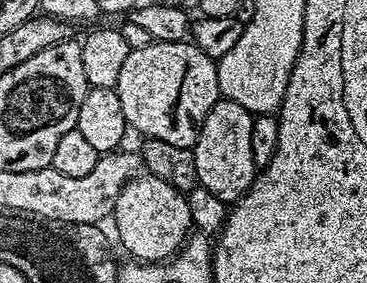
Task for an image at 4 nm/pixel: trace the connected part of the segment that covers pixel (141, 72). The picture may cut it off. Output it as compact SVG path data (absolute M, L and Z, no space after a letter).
M152 42L149 46L132 48L129 58L125 58L125 66L121 66L121 78L115 83L115 93L121 98L121 110L125 110L125 118L132 129L140 132L140 137L149 140L169 142L173 146L194 149L201 126L205 122L205 114L213 110L213 106L221 98L217 82L217 64L197 47L194 42Z

